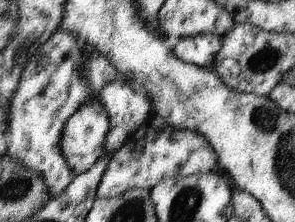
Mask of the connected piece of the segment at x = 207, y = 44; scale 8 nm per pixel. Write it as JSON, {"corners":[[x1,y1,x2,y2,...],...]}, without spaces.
{"corners":[[213,33,180,39,173,50,181,62,213,69,221,48,222,34]]}

